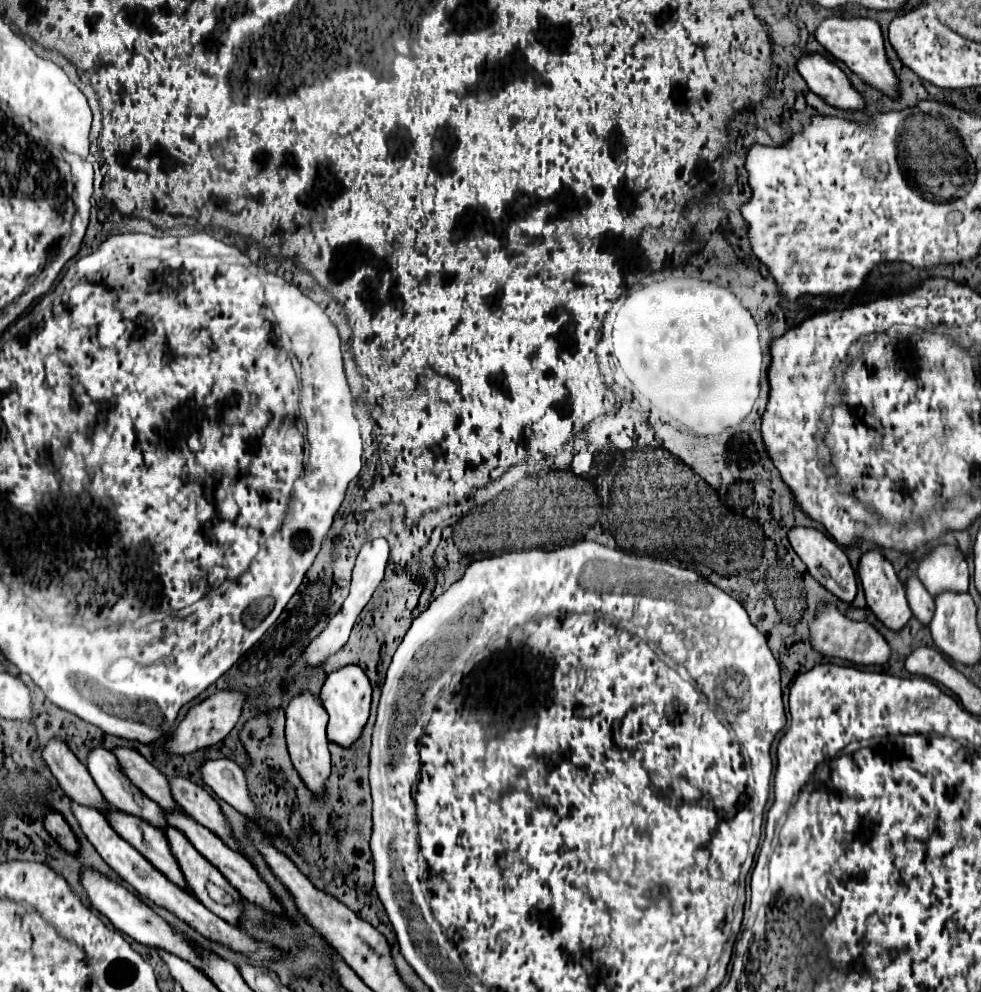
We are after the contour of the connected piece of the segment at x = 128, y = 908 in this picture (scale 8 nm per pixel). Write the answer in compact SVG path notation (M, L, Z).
M84 867L80 871L80 885L82 889L86 891L86 897L90 901L90 905L102 913L118 931L130 935L134 941L138 943L144 943L144 945L154 945L154 947L162 947L170 953L176 953L178 957L182 957L184 961L190 961L194 967L200 965L200 959L196 953L192 953L192 947L188 947L188 943L178 935L174 933L174 929L160 917L156 915L146 903L140 901L140 897L136 897L132 891L128 891L126 887L118 885L112 877L108 877L106 873L98 871L98 869L92 869L92 867Z

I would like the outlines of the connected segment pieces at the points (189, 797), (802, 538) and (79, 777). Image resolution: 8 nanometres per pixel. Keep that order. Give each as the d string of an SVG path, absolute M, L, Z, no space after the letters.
M170 777L168 783L170 783L170 793L172 793L174 801L188 815L192 815L196 821L200 821L200 825L212 829L228 847L238 849L236 841L228 833L228 827L220 813L218 801L212 799L210 793L202 785L196 785L186 777Z
M792 527L788 531L788 541L792 545L792 549L802 557L802 561L806 563L808 571L838 599L850 603L856 597L858 585L856 585L856 573L844 553L844 549L830 537L826 537L822 531L814 529L814 527Z
M50 739L42 749L42 759L72 801L94 807L102 813L108 809L108 803L88 775L88 769L76 759L62 739Z

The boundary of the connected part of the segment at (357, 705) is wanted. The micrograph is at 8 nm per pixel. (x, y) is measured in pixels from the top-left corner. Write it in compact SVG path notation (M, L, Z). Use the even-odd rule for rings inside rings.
M344 665L326 677L324 687L320 691L320 699L330 715L330 721L328 721L328 739L330 741L334 741L342 747L350 747L358 739L358 735L370 715L370 697L372 697L370 681L358 665Z

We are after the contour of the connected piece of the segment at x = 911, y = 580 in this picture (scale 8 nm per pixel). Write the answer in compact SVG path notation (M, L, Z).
M910 575L906 579L906 599L910 603L910 609L914 617L918 617L924 625L930 623L930 617L934 613L934 599L932 595L924 589L920 579L916 575Z

